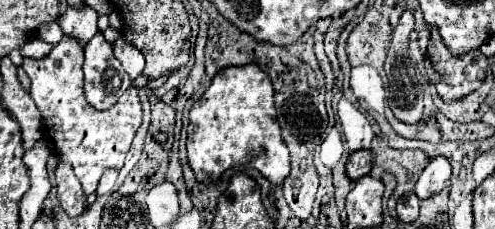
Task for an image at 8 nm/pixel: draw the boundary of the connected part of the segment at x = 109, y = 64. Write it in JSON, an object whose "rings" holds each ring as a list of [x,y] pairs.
{"rings":[[[101,32],[85,48],[85,96],[97,110],[109,110],[117,104],[123,92],[131,86],[129,74],[113,56],[111,44]]]}

